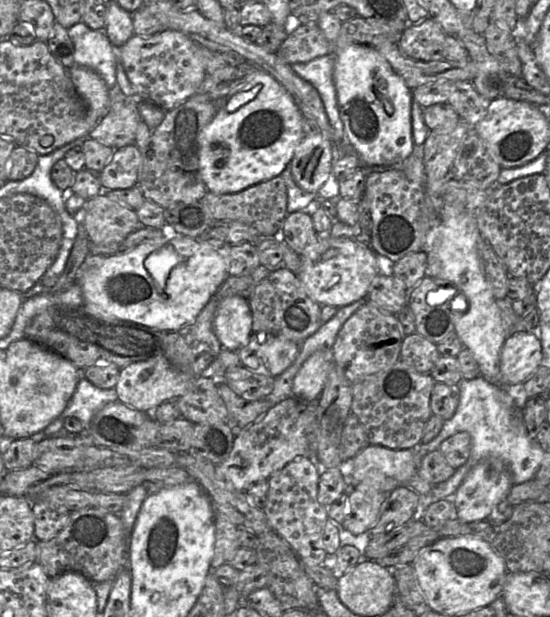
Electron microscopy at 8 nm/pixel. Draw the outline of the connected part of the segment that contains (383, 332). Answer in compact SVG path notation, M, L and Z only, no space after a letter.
M368 301L356 310L339 330L331 348L333 363L353 385L367 375L390 367L400 359L405 336L397 315L384 312Z

